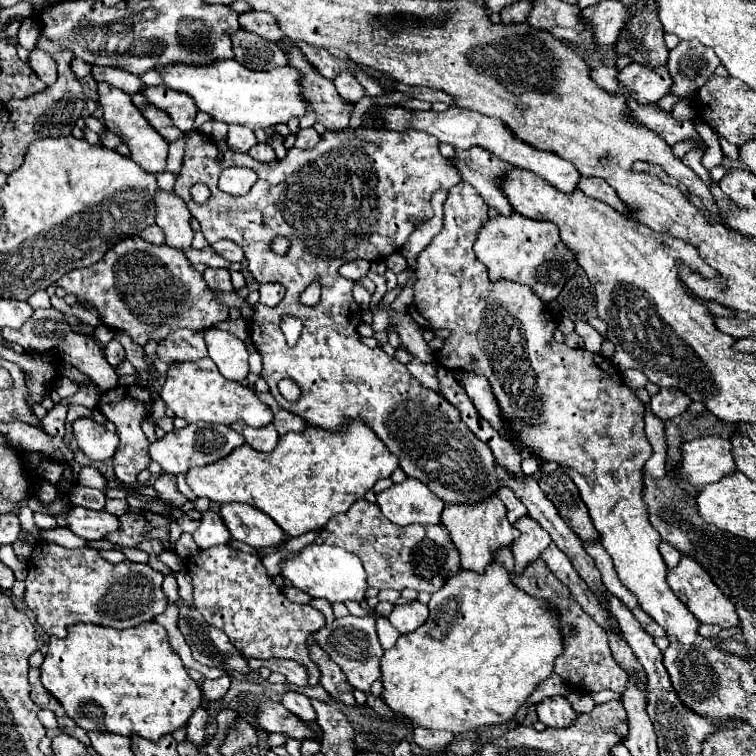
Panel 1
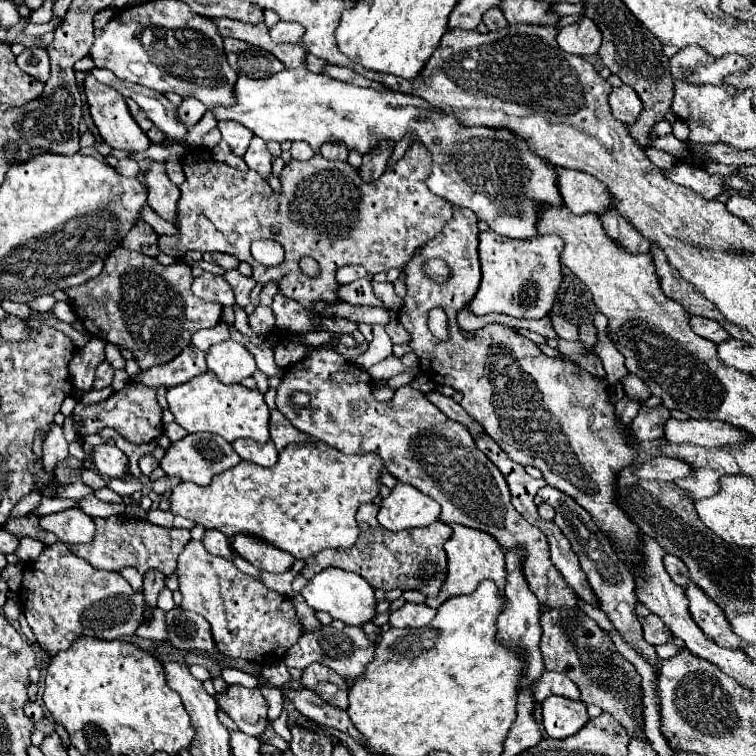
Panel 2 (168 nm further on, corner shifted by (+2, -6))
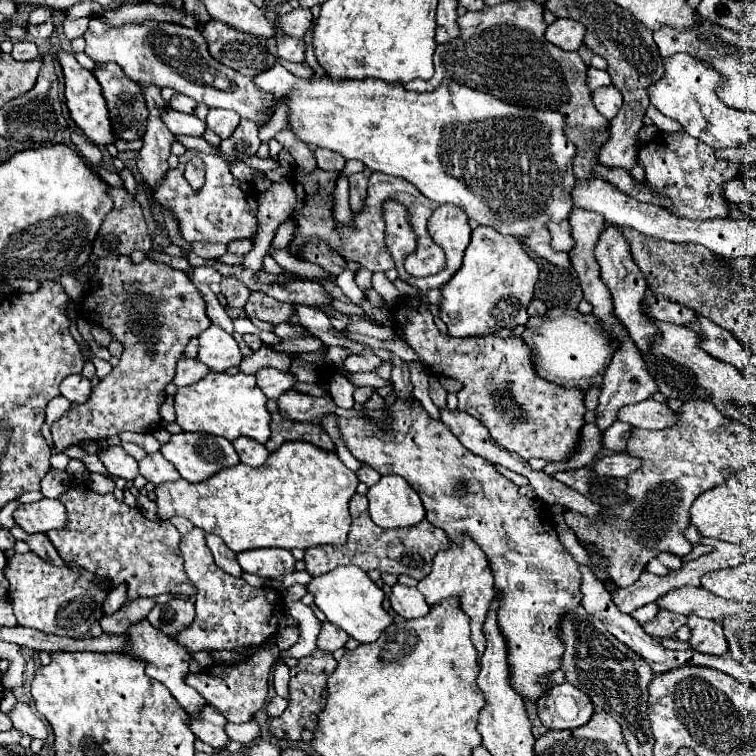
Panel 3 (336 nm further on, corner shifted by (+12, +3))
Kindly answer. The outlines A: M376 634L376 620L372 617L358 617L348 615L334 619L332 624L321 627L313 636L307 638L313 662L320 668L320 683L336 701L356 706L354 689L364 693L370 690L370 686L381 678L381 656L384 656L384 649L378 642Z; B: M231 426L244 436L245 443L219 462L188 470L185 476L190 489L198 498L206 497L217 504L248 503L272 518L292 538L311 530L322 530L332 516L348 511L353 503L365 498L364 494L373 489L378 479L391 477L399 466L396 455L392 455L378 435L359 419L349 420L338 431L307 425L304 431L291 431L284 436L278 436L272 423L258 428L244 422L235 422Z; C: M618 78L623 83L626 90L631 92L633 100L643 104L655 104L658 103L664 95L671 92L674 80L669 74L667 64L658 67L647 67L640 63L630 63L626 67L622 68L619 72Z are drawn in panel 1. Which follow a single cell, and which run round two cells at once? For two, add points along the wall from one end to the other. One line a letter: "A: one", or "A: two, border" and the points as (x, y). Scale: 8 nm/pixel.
A: two, border (313, 636), (312, 638), (315, 642), (344, 673), (347, 681), (354, 688)
B: two, border (279, 436), (275, 446), (269, 451), (258, 450), (245, 442)
C: one

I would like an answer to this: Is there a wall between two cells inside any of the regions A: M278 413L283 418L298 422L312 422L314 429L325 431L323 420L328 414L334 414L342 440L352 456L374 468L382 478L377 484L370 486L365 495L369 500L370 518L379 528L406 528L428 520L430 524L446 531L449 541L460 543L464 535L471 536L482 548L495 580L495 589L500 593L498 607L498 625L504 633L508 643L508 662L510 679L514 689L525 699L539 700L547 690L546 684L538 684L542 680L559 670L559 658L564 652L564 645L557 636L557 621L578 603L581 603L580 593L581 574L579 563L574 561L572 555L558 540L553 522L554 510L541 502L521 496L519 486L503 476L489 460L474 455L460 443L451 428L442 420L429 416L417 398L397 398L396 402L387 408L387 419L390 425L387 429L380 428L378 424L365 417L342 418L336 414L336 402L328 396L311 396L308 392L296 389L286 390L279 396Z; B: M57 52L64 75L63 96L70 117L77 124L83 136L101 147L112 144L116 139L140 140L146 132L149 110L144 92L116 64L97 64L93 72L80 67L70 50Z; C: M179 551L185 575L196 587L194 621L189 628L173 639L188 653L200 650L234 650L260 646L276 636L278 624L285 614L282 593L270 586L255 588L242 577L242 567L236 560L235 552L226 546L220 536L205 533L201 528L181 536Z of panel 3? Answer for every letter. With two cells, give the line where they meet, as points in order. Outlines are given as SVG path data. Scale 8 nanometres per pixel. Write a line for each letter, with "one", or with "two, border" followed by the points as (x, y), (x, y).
A: two, border (382, 476), (387, 473), (398, 473), (401, 475), (423, 503), (425, 518)
B: two, border (93, 72), (93, 76), (99, 83), (101, 93), (107, 103), (109, 120), (117, 138)
C: two, border (205, 533), (204, 538), (213, 560), (225, 571), (239, 577)

